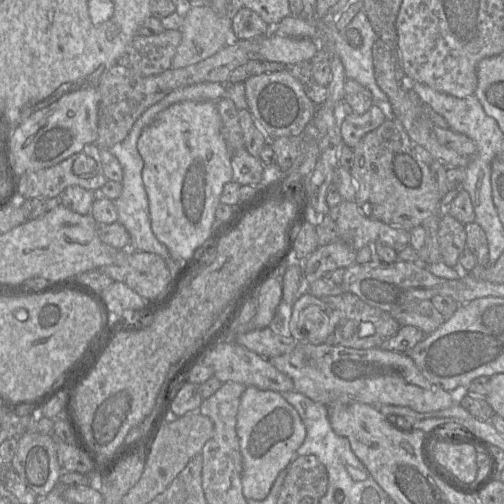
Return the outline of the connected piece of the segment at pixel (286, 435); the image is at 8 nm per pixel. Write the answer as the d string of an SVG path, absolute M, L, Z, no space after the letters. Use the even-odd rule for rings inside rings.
M248 386L237 413L236 433L242 455L242 491L246 499L264 500L280 472L289 466L306 438L306 427L297 412L279 392Z

